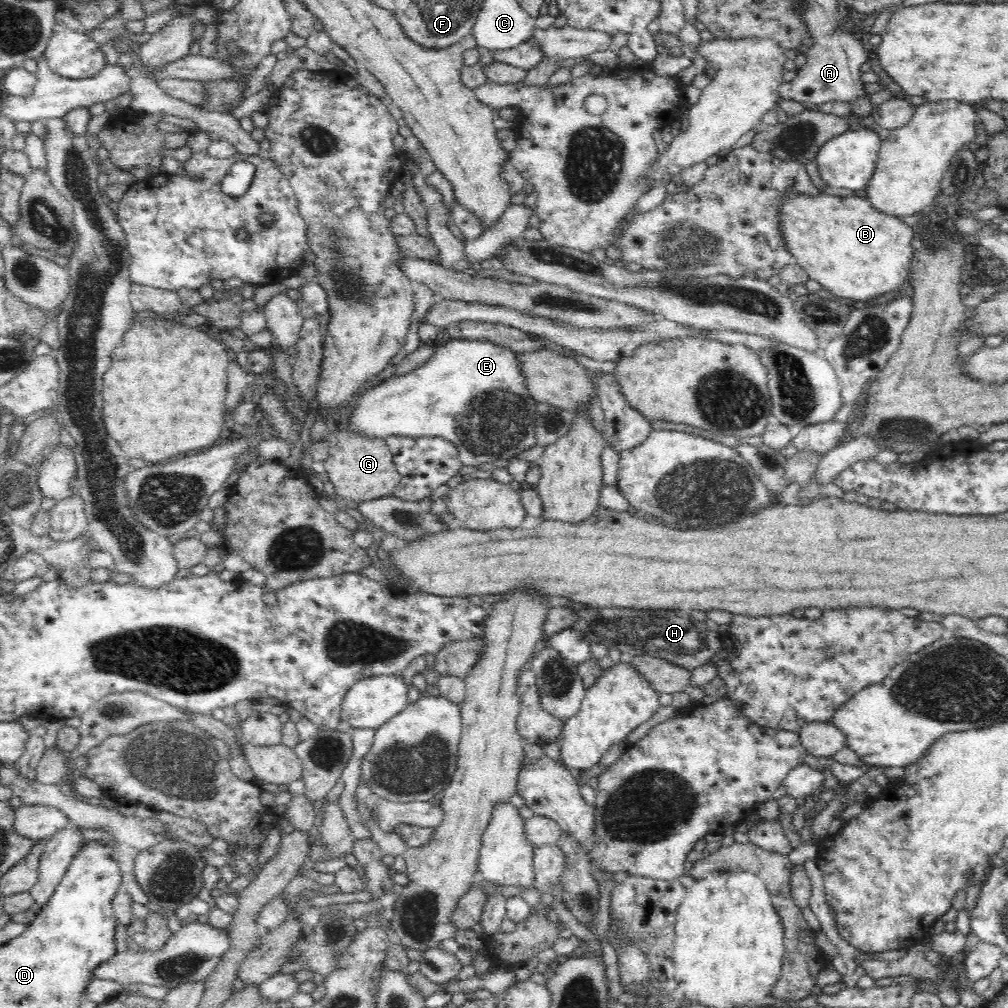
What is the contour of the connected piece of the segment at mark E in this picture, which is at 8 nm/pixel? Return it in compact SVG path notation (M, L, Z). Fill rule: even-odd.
M440 339L438 352L424 366L407 373L394 374L369 389L357 399L356 408L346 430L378 441L390 437L445 438L459 450L460 460L467 466L493 463L512 457L536 445L533 412L535 400L523 385L515 353L491 342L479 340Z

